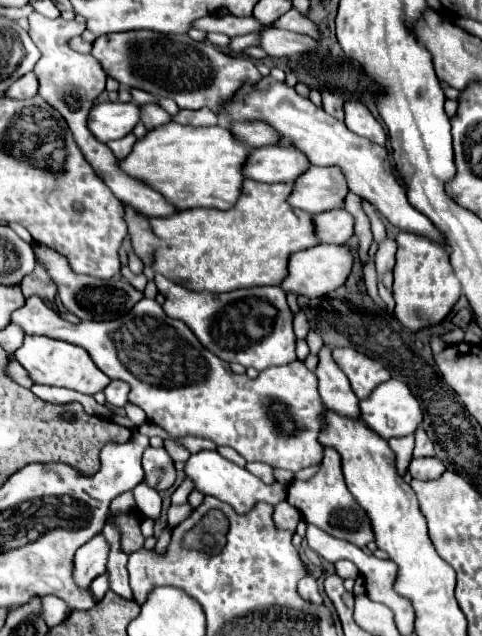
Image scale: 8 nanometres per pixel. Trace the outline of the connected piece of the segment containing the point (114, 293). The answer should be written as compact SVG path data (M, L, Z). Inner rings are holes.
M31 242L33 250L35 250L35 258L37 262L47 270L49 278L53 280L53 284L57 286L57 294L61 304L73 312L75 316L79 316L81 320L93 320L93 322L109 322L115 318L125 316L141 298L143 292L135 290L125 278L109 278L109 280L101 280L101 278L93 278L93 276L85 276L85 274L77 274L73 272L73 268L69 266L67 258L63 254L59 254L57 250L49 248L49 246L39 246L39 242Z

